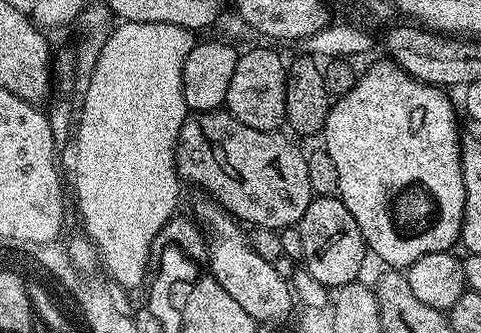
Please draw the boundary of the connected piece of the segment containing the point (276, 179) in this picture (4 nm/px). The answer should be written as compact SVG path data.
M224 109L193 112L185 119L176 150L177 173L198 186L208 197L250 227L282 231L296 227L303 212L313 203L306 151L301 151L285 132L247 128Z

